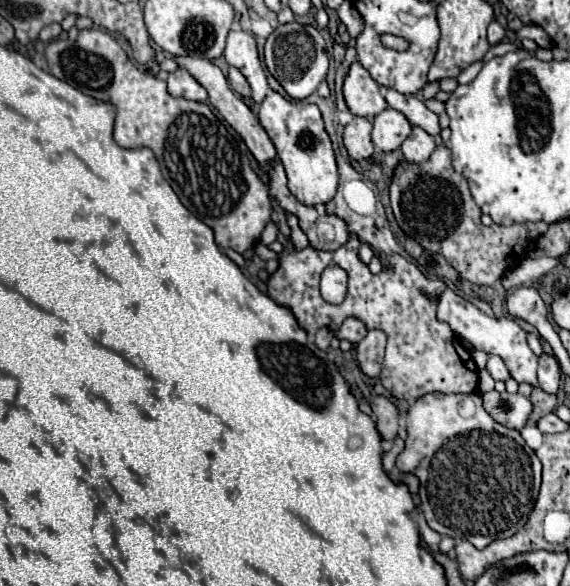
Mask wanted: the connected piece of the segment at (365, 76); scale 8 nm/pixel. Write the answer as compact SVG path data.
M358 61L350 65L342 91L344 91L344 99L352 115L372 119L374 115L378 115L380 111L388 107L388 103L380 95L378 83L370 77L370 73Z

